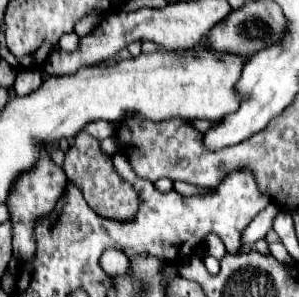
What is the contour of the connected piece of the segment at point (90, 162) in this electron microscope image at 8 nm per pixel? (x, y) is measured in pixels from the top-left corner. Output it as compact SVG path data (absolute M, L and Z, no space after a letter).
M79 133L75 137L73 145L69 147L69 151L65 153L63 169L65 169L69 179L79 183L87 205L95 213L99 213L101 217L129 219L137 213L137 193L135 193L135 189L113 171L109 155L101 151L99 141L95 137L87 135L87 133Z

